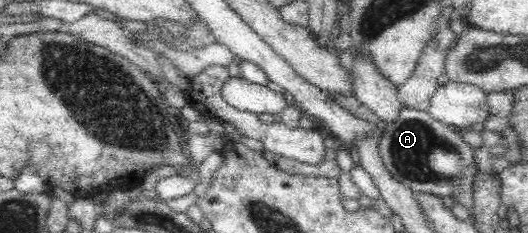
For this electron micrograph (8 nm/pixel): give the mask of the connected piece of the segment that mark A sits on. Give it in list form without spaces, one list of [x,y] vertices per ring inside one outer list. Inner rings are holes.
[[[405,107],[400,108],[398,112],[399,115],[391,123],[387,123],[378,139],[378,150],[387,171],[412,191],[432,193],[443,198],[452,195],[455,197],[453,202],[459,202],[467,208],[474,205],[473,181],[475,181],[475,175],[480,172],[473,166],[471,146],[463,141],[455,129],[431,117],[428,111]]]

